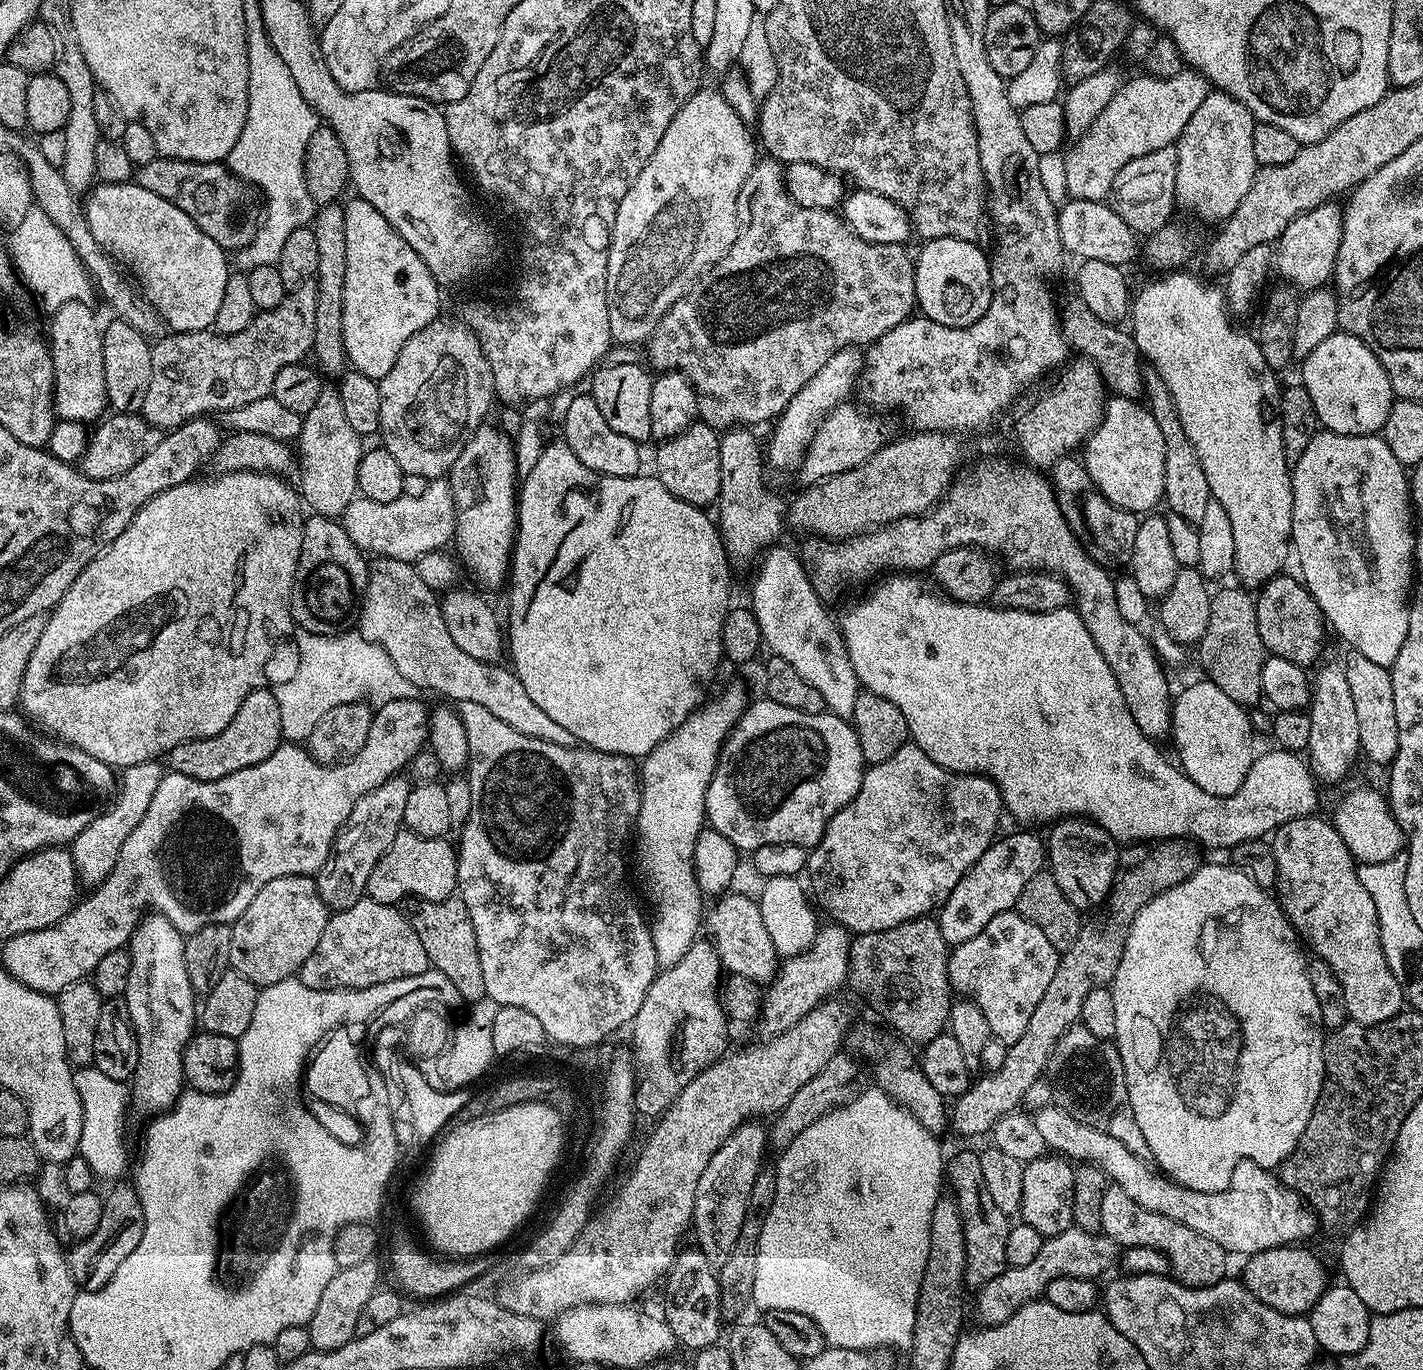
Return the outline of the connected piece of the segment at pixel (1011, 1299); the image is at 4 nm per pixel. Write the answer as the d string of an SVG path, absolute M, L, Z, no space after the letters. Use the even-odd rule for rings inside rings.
M1078 1227L1066 1229L1062 1234L1047 1237L1039 1254L1027 1266L1008 1267L986 1286L977 1289L976 1316L983 1327L992 1327L1006 1322L1022 1306L1041 1299L1054 1282L1054 1278L1086 1278L1096 1280L1103 1272L1117 1267L1122 1249L1108 1236L1100 1232L1087 1232Z

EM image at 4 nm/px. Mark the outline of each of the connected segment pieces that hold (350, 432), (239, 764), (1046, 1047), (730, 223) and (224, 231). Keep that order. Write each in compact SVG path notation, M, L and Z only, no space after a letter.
M324 385L317 401L314 402L313 409L303 416L302 430L299 431L299 438L296 441L296 470L297 473L300 472L298 490L303 503L307 507L309 505L315 515L329 518L341 517L346 506L356 498L358 462L361 461L361 454L364 451L362 444L364 444L363 437L360 437L347 421L339 389L335 385Z
M265 686L246 694L246 702L238 706L234 722L210 738L191 740L182 746L174 746L166 757L166 764L171 771L186 774L199 780L217 780L234 774L234 770L246 770L258 762L266 762L270 754L282 743L282 717L278 710L278 698L271 687Z
M1160 842L1149 856L1144 857L1132 869L1121 871L1112 886L1112 895L1106 901L1108 916L1101 920L1092 920L1083 925L1074 938L1074 946L1063 949L1058 970L1054 970L1054 978L1050 986L1046 986L1046 994L1042 994L1042 1002L1034 1006L1034 1014L1030 1014L1030 1022L1026 1022L1026 1030L1022 1030L1022 1038L1008 1045L1006 1062L1002 1062L1002 1070L981 1075L967 1088L962 1095L955 1097L950 1108L950 1128L960 1136L980 1136L991 1133L995 1124L1004 1116L1008 1116L1021 1107L1024 1095L1035 1086L1048 1070L1048 1064L1054 1054L1054 1046L1070 1029L1077 1027L1082 1014L1082 1002L1090 995L1090 990L1098 990L1111 985L1116 976L1118 962L1122 962L1122 950L1126 946L1126 938L1130 934L1130 926L1134 918L1138 918L1138 910L1146 906L1158 894L1178 886L1198 866L1198 859L1180 842Z
M707 86L701 87L684 103L682 110L678 110L678 114L674 114L674 122L670 122L670 126L666 126L666 134L662 134L662 142L658 142L658 150L654 150L654 154L650 154L650 162L646 162L646 166L642 166L642 174L638 174L638 178L634 178L634 186L630 186L630 190L626 190L626 198L622 198L622 202L618 206L618 214L612 223L612 240L608 243L608 265L606 266L606 302L610 310L612 338L617 345L643 345L648 341L656 327L659 326L662 317L670 310L670 306L674 306L674 302L678 302L678 298L684 296L693 281L707 272L713 264L717 264L730 250L730 246L734 246L736 235L740 233L740 215L738 214L740 191L746 178L752 173L752 167L757 162L756 148L758 152L758 140L750 124L743 121L734 112L722 92L715 87L714 89L707 88Z
M159 154L150 162L139 165L134 172L135 183L158 194L158 198L166 198L178 206L201 228L218 246L225 250L247 248L256 237L258 221L262 216L262 208L256 205L258 192L247 180L235 176L227 163L199 164L189 160L172 160Z

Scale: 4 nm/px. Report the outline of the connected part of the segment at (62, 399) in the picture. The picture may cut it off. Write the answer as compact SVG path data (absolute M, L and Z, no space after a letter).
M83 300L66 302L56 312L51 313L52 340L52 407L59 419L73 420L87 425L88 420L96 422L105 415L108 408L106 394L106 378L102 366L102 338L104 333L101 325L96 325L96 316L92 313L91 303Z

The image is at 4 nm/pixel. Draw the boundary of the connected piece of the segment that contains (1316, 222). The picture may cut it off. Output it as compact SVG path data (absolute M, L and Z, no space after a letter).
M1336 202L1319 204L1318 207L1294 218L1294 222L1290 222L1286 230L1282 230L1280 239L1274 244L1274 268L1277 273L1280 271L1280 276L1284 279L1281 281L1287 282L1301 293L1325 287L1336 271L1343 221L1344 213L1341 205Z

